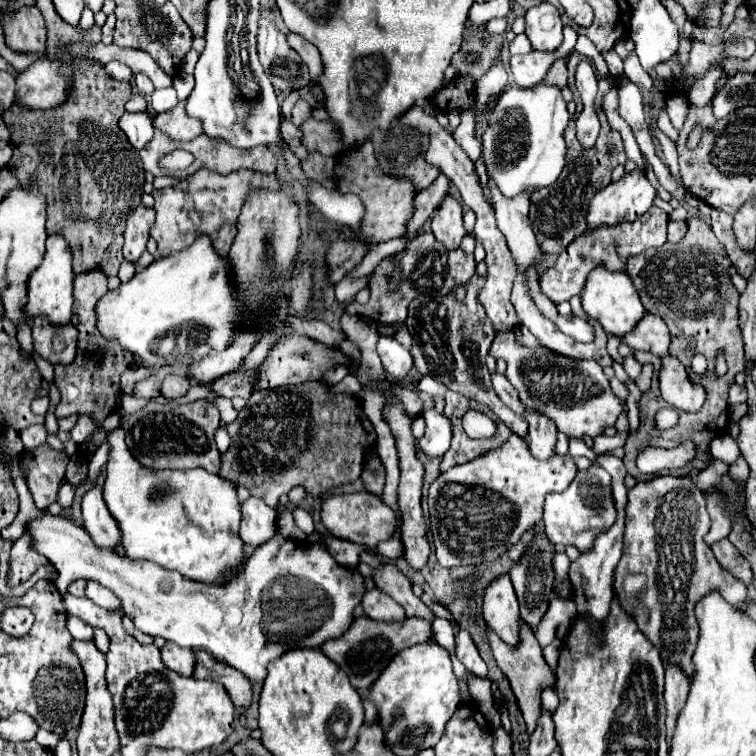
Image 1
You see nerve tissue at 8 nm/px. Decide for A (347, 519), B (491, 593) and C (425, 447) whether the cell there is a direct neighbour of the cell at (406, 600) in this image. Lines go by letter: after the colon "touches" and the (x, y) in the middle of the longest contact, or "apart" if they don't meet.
A: apart
B: apart
C: apart

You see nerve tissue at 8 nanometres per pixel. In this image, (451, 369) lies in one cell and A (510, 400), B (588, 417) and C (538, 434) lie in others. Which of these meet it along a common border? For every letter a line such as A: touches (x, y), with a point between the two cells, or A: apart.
A: touches (503, 402)
B: touches (491, 343)
C: touches (528, 426)

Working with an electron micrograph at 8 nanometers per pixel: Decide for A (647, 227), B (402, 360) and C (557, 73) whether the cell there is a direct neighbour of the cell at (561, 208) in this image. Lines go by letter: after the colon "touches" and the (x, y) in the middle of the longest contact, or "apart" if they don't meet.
A: touches (570, 243)
B: apart
C: touches (568, 73)

